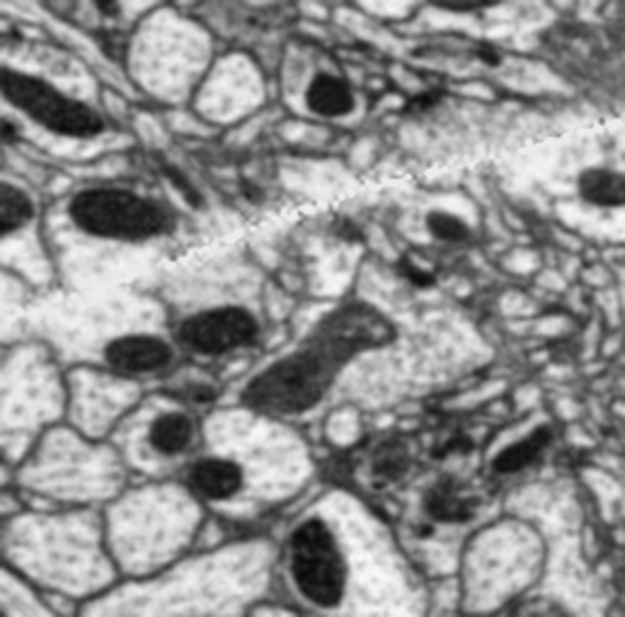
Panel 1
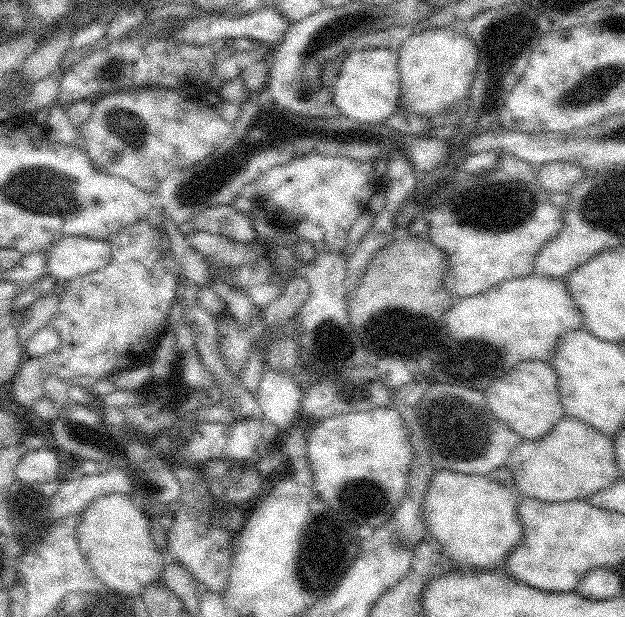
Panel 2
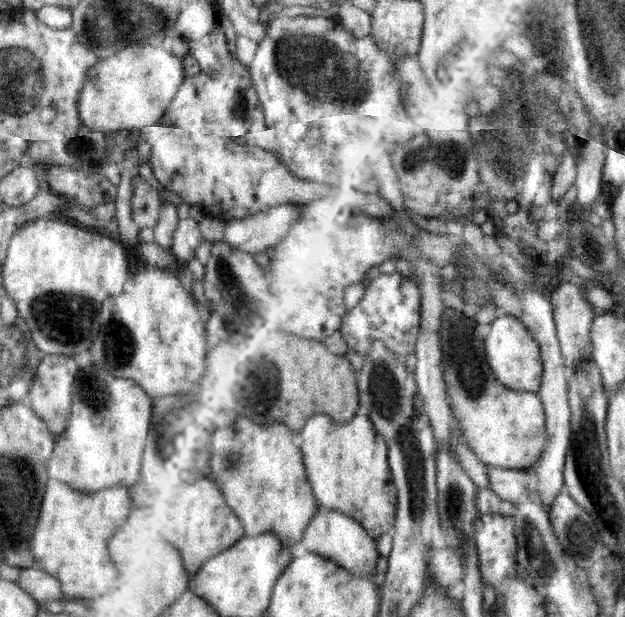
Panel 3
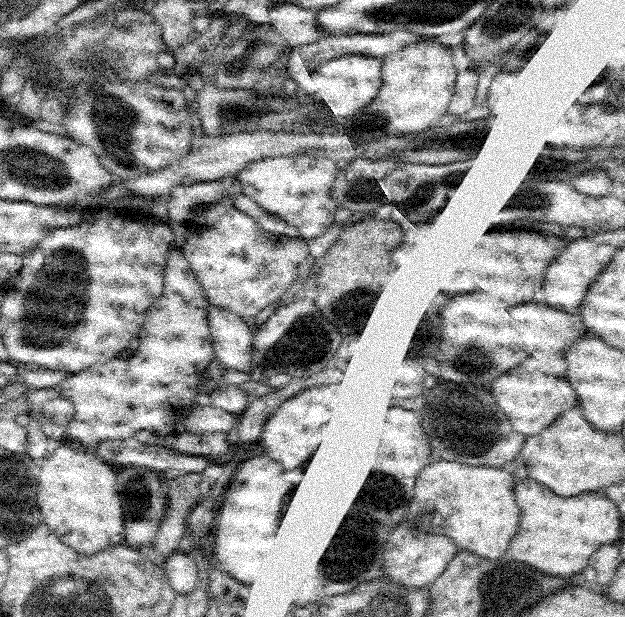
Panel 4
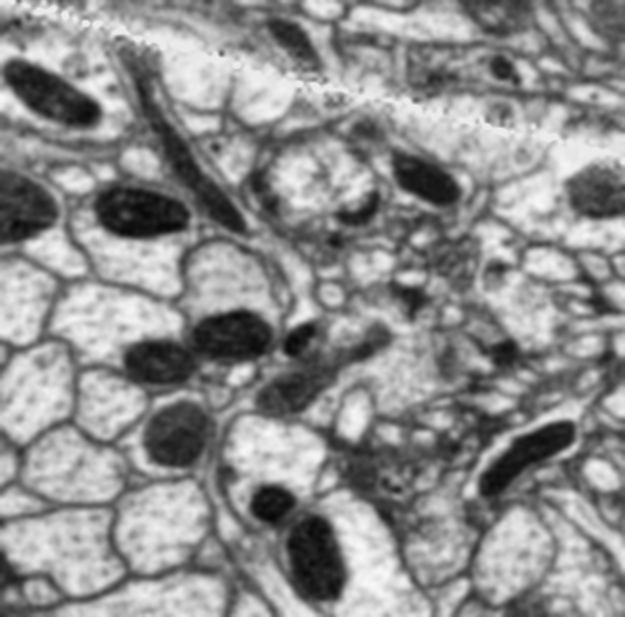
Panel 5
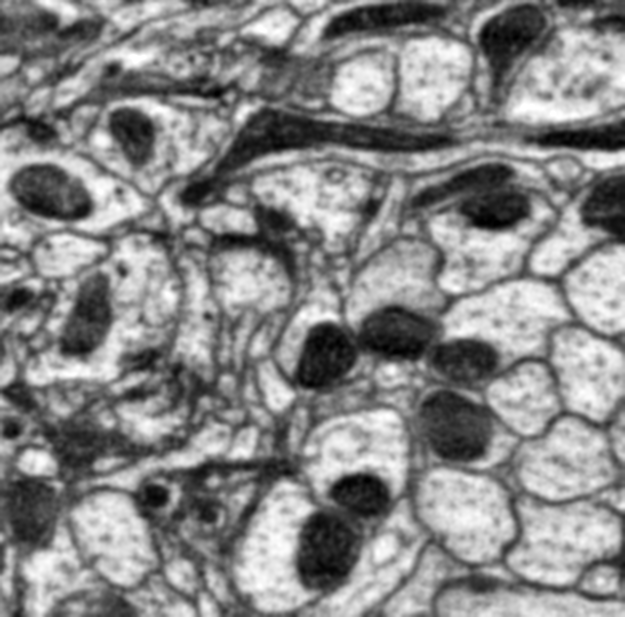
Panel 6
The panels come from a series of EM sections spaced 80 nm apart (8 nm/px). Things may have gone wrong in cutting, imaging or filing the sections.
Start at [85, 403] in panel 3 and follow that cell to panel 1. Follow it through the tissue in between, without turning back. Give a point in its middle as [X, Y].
[149, 527]

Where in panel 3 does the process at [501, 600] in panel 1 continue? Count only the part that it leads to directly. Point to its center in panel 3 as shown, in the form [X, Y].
[131, 90]

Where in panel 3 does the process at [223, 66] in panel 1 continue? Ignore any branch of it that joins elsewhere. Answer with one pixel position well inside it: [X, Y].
[515, 359]

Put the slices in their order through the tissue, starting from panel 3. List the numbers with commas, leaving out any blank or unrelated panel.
3, 4, 6, 2, 5, 1

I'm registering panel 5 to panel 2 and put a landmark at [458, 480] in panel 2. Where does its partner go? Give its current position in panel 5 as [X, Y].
[178, 483]

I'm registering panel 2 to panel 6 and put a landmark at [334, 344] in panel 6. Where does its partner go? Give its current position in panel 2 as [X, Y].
[334, 344]

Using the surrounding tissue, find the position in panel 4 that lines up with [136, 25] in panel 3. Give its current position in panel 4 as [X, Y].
[11, 488]

